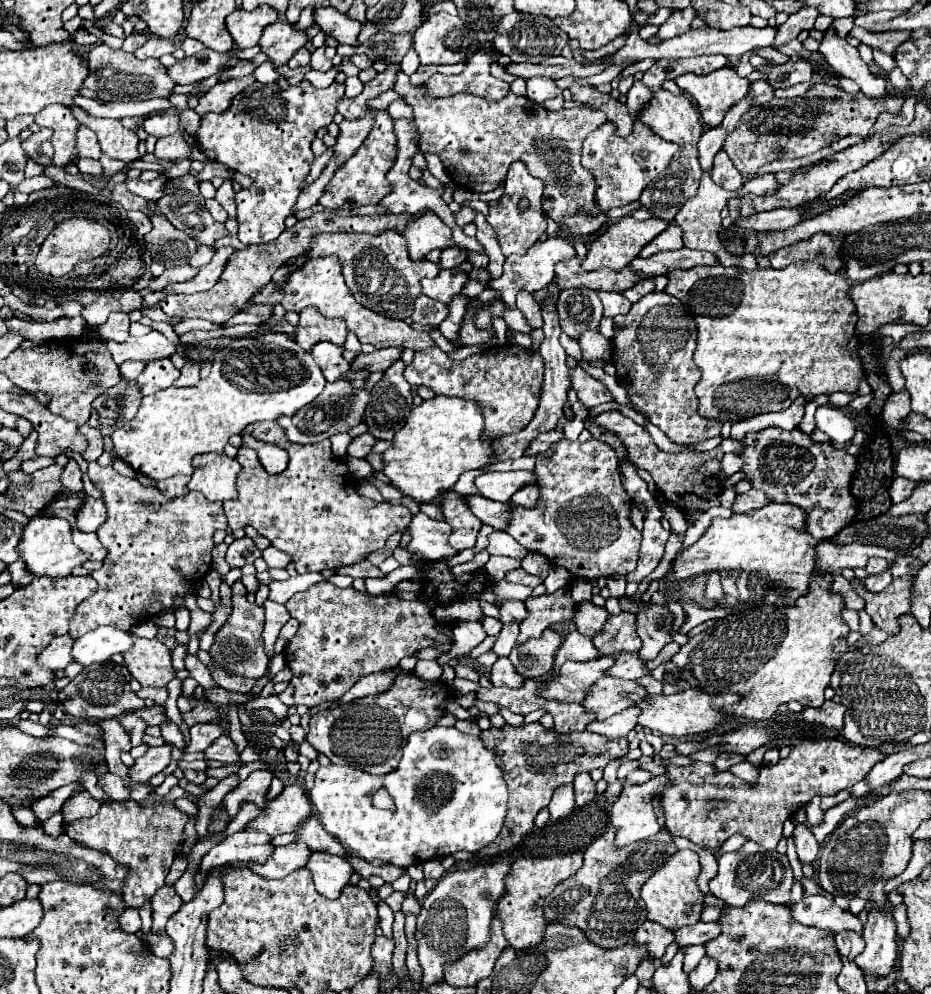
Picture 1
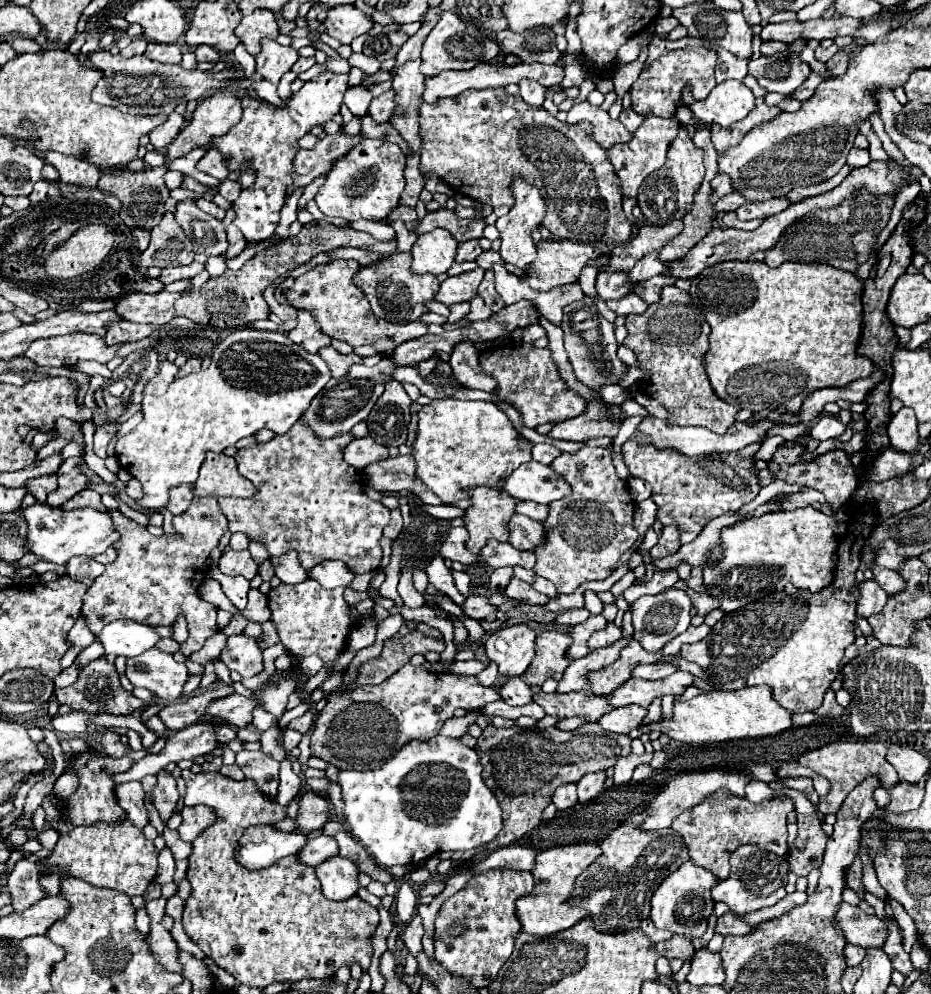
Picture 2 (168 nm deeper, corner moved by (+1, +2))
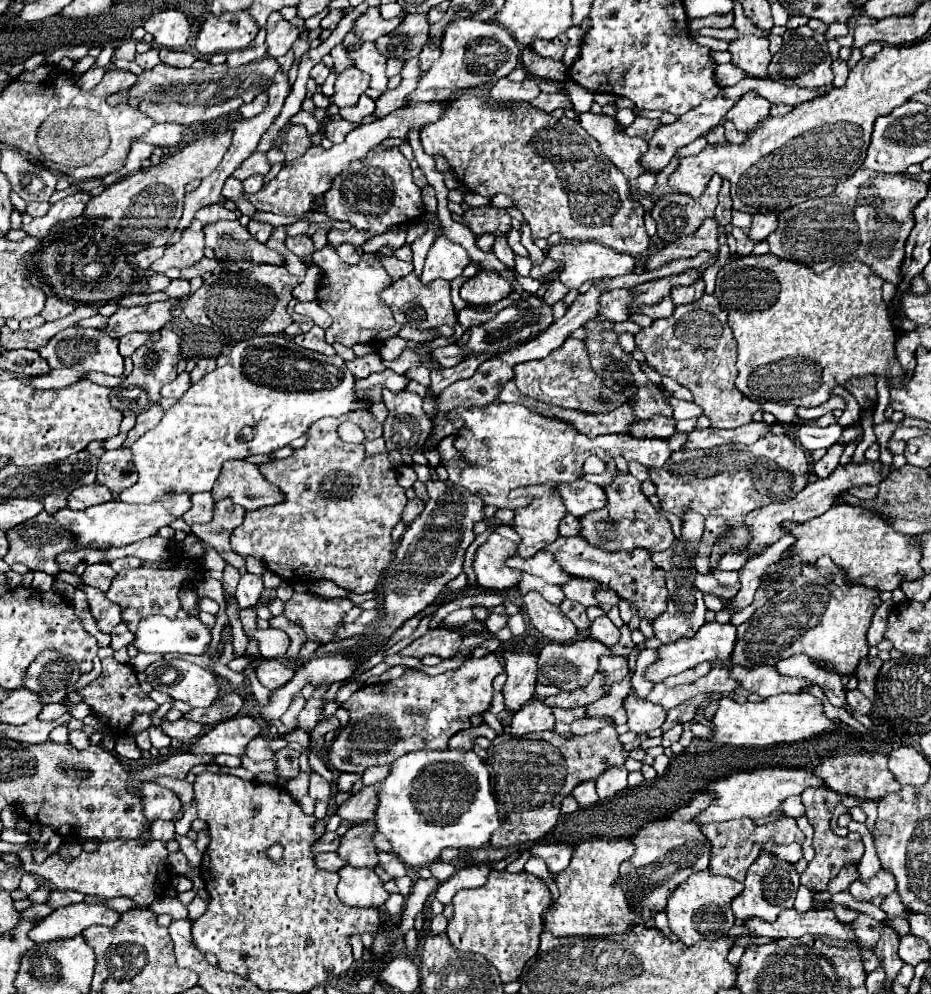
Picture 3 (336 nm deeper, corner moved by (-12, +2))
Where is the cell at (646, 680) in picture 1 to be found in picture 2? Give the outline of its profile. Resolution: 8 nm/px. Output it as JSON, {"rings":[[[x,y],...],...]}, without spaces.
{"rings":[[[657,697],[648,707],[647,716],[644,718],[642,724],[648,725],[650,722],[657,722],[661,718],[661,702],[662,697]]]}

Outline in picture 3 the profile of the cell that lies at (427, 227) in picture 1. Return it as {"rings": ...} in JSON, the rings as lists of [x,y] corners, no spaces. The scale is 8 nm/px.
{"rings":[[[439,236],[435,244],[429,248],[425,268],[421,274],[421,282],[429,284],[435,278],[443,280],[453,280],[461,276],[465,266],[469,264],[469,254],[465,252],[463,246],[447,240],[445,236]]]}

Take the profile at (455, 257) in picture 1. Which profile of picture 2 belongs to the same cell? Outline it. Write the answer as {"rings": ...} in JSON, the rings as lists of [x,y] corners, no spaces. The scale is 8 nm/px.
{"rings":[[[466,240],[458,244],[458,254],[456,254],[456,262],[466,262],[466,260],[476,260],[482,254],[482,248],[478,244],[478,240]]]}

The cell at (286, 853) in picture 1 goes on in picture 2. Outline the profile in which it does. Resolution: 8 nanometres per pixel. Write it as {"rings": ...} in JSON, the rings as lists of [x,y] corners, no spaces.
{"rings":[[[318,836],[314,840],[308,840],[306,846],[296,854],[296,858],[298,858],[298,862],[302,862],[306,866],[314,866],[336,854],[338,854],[338,850],[336,850],[334,840],[330,840],[328,836]]]}

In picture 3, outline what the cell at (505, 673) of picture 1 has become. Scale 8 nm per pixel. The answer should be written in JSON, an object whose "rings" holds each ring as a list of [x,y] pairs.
{"rings":[[[531,698],[519,712],[513,714],[511,722],[513,736],[525,736],[531,732],[545,732],[545,730],[555,730],[555,716],[543,704],[543,700]]]}

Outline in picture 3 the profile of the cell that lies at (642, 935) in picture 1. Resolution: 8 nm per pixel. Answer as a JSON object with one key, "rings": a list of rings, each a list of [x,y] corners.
{"rings":[[[659,912],[657,916],[655,916],[655,928],[657,930],[661,930],[669,940],[679,940],[679,938],[675,938],[675,934],[671,932],[671,928],[669,928],[669,922],[667,922],[667,914],[665,912]]]}

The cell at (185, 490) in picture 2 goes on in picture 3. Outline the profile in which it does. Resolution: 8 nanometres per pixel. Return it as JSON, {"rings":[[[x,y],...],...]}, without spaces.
{"rings":[[[203,492],[203,494],[193,494],[191,496],[191,510],[185,512],[183,520],[193,526],[193,524],[203,524],[203,522],[209,522],[213,518],[213,496],[209,492]]]}

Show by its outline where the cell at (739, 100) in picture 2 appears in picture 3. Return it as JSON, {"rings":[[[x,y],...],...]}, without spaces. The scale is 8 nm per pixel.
{"rings":[[[749,94],[743,96],[743,100],[739,100],[739,104],[731,108],[731,112],[727,112],[727,118],[735,124],[739,132],[751,132],[757,128],[757,124],[767,120],[769,110],[771,104],[767,104],[767,100],[759,100],[759,96]]]}

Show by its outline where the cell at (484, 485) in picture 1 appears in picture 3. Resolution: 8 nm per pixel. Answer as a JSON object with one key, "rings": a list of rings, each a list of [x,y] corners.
{"rings":[[[583,478],[575,480],[573,484],[559,484],[557,490],[563,496],[567,512],[575,518],[583,518],[585,514],[601,510],[607,504],[605,490],[591,482],[585,482]]]}

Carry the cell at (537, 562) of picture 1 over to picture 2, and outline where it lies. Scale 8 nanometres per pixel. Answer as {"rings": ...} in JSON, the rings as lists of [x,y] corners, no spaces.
{"rings":[[[534,576],[534,584],[532,584],[538,592],[542,592],[542,594],[546,594],[546,596],[556,596],[556,588],[554,588],[554,584],[550,584],[550,580],[546,580],[546,578],[542,578],[542,576]]]}

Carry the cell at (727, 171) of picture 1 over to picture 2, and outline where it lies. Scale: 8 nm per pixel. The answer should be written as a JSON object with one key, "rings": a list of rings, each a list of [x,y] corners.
{"rings":[[[716,174],[716,178],[712,180],[712,188],[714,188],[714,194],[716,194],[716,198],[720,198],[720,196],[726,196],[726,194],[732,190],[730,178],[728,178],[728,176],[724,176],[724,174]]]}

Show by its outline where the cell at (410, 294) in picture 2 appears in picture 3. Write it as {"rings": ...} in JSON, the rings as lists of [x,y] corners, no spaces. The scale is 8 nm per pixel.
{"rings":[[[409,274],[403,280],[393,282],[391,288],[383,290],[383,300],[387,302],[387,306],[393,312],[393,318],[399,324],[407,324],[413,328],[437,328],[441,324],[447,326],[455,326],[457,324],[457,316],[455,316],[455,308],[451,304],[451,296],[449,296],[449,282],[447,280],[433,280],[429,286],[421,284],[421,280],[415,274]]]}

